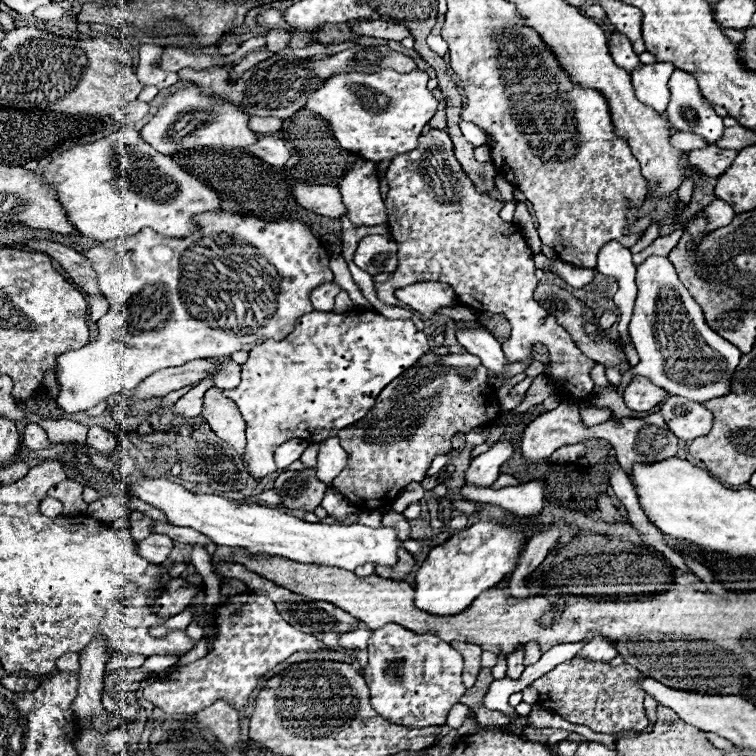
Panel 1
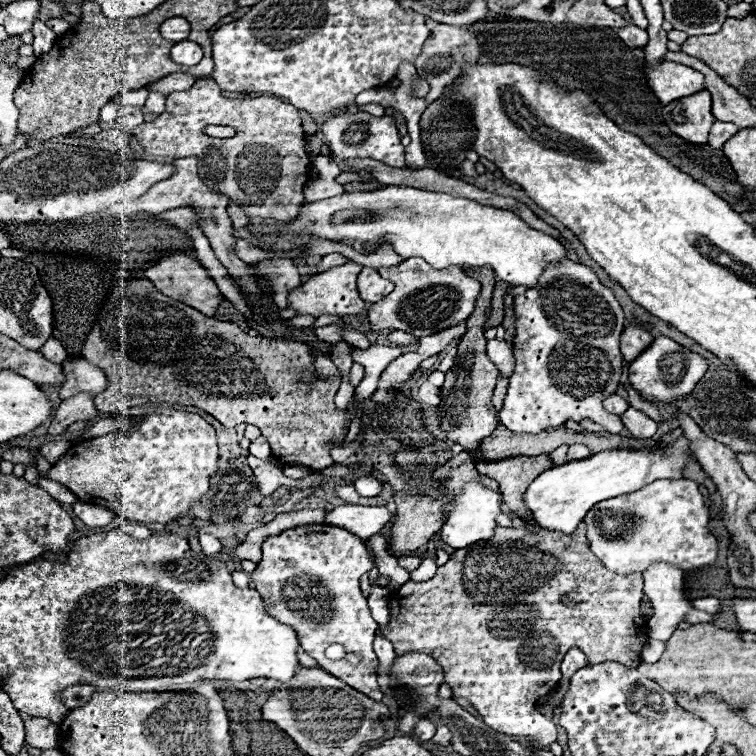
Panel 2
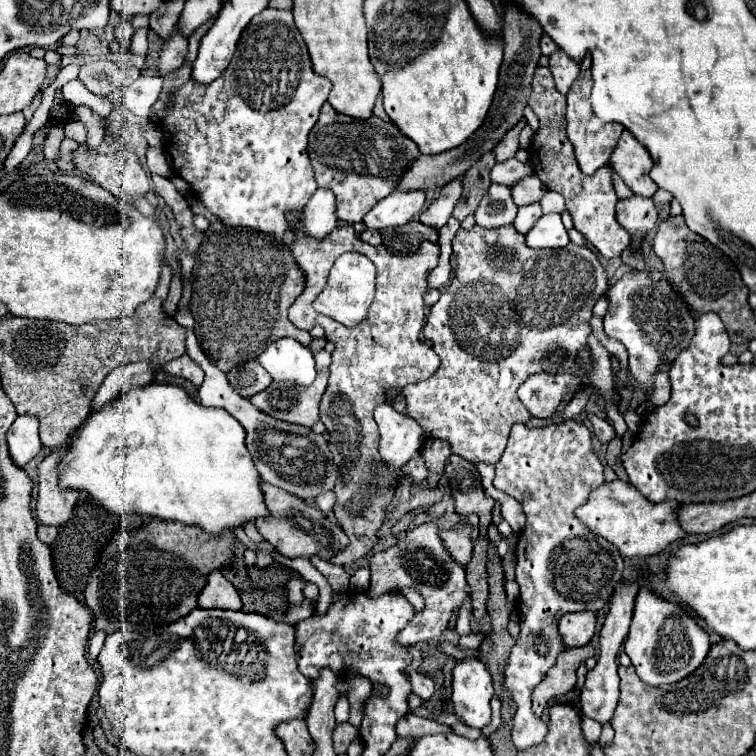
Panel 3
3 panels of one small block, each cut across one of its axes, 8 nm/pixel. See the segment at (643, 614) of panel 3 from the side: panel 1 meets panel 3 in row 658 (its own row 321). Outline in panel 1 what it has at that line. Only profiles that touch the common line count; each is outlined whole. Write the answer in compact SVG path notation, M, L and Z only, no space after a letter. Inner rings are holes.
M650 256L636 268L636 284L638 284L638 298L634 306L634 314L630 320L630 336L640 356L638 366L632 368L632 374L640 374L650 378L656 386L664 388L670 394L678 394L684 398L692 398L694 402L708 402L716 396L730 394L732 374L742 358L742 352L726 342L722 336L712 332L702 316L702 308L678 280L678 274L668 260L668 256Z

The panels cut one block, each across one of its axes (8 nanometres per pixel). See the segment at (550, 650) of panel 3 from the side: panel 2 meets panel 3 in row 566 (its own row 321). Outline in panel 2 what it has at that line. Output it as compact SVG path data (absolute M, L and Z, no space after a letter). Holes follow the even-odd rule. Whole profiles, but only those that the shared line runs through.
M562 258L544 268L544 274L536 288L526 290L514 298L516 312L516 338L512 352L516 358L514 372L510 376L508 392L500 412L502 424L514 434L540 434L548 428L560 428L568 420L582 422L584 418L598 422L610 434L620 434L624 428L622 418L602 408L604 398L614 394L622 376L622 354L618 348L620 334L624 330L624 314L614 294L598 280L598 276L584 264Z

